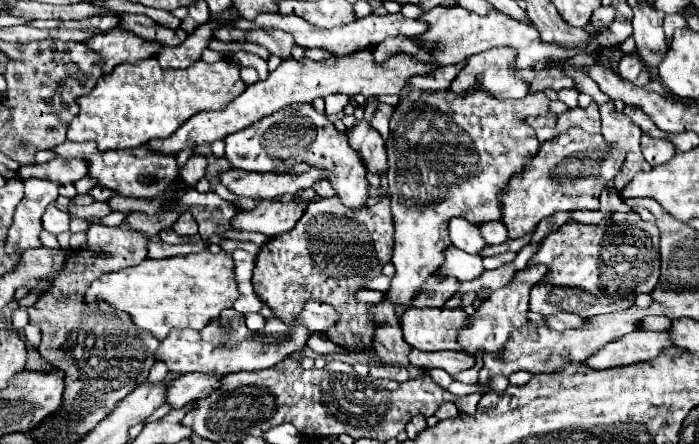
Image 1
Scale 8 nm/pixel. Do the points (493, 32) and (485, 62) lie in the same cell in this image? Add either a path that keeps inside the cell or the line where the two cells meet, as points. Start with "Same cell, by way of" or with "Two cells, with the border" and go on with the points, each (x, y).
Two cells, with the border (463, 62), (469, 56), (486, 52), (491, 48), (509, 47), (516, 52), (516, 58), (513, 63), (516, 71)

